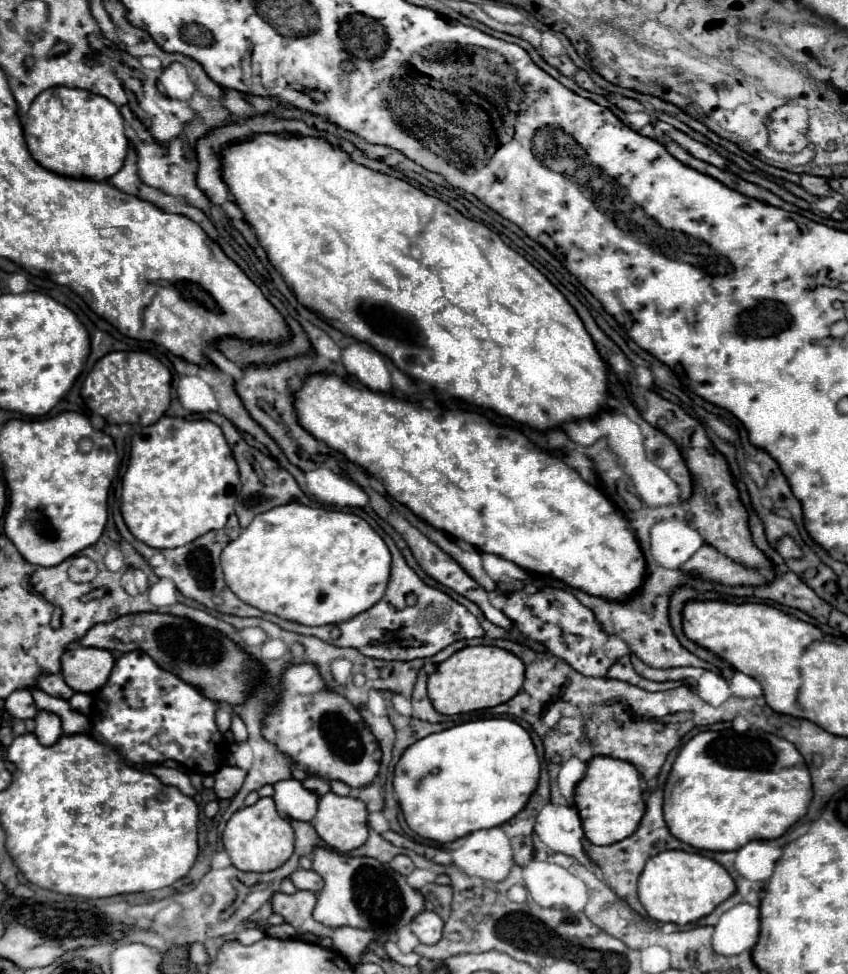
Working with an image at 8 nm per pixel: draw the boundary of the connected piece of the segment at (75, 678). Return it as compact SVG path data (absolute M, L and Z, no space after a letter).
M76 647L62 655L64 681L80 693L102 689L114 667L114 653L96 647Z

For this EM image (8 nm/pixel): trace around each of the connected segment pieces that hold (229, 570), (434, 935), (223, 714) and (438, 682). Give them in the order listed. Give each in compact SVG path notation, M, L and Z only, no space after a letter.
M300 503L280 505L254 517L242 535L224 547L220 561L224 581L238 599L264 613L312 627L342 623L370 609L382 599L390 577L390 551L362 517Z
M424 911L420 913L412 925L410 925L412 933L420 939L420 943L426 945L436 945L442 939L442 929L444 929L444 921L432 913L432 911Z
M218 709L216 711L217 717L216 717L216 723L219 728L219 731L221 733L225 733L230 729L231 722L232 722L232 712L223 711L221 709Z
M488 645L464 647L440 663L438 669L428 677L428 697L442 715L470 713L510 701L520 691L522 681L524 663L510 651Z

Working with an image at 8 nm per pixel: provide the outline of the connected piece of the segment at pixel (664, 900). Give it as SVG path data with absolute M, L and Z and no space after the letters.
M664 851L650 857L638 879L638 899L642 901L648 917L658 923L696 923L710 915L716 905L726 901L734 891L736 885L720 863L686 851Z

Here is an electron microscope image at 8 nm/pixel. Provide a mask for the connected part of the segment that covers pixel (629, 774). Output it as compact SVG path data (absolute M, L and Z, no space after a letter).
M596 755L586 763L586 773L574 791L574 803L580 813L582 829L594 845L612 845L630 837L646 809L636 767L606 755Z

